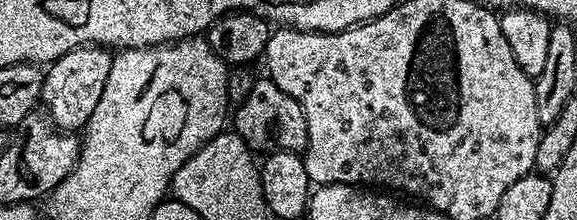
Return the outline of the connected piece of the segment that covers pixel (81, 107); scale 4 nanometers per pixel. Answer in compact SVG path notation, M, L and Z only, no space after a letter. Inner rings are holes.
M79 46L45 69L41 103L50 107L48 116L55 128L68 133L85 129L92 110L96 110L96 102L100 102L100 94L104 94L104 82L108 82L113 61L114 56L105 47Z

